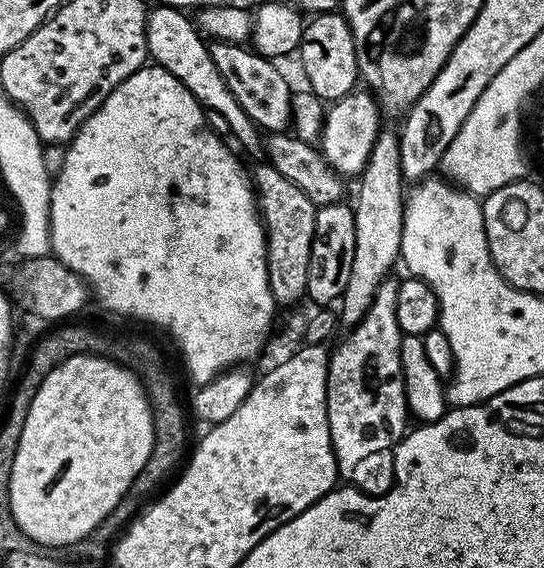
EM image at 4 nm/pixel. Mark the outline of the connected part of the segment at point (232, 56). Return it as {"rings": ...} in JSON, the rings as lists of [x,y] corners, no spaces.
{"rings":[[[214,41],[209,47],[211,60],[219,68],[219,76],[231,88],[231,96],[239,100],[239,105],[247,116],[265,132],[285,132],[290,129],[293,120],[294,87],[289,87],[287,79],[281,75],[276,61],[264,58],[256,50],[245,44]]]}

